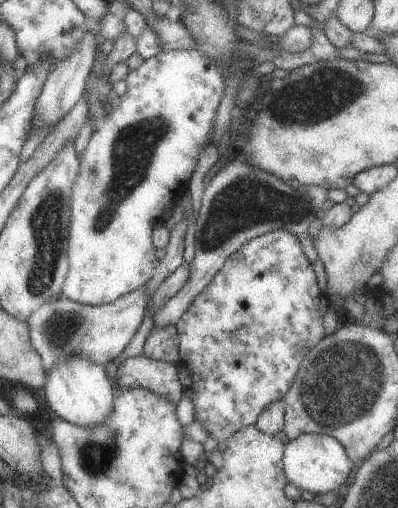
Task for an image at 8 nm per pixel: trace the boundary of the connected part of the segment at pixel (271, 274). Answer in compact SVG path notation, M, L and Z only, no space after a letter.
M263 233L232 252L177 319L178 367L190 373L178 375L181 395L190 399L193 419L217 443L229 440L239 429L255 425L260 412L288 391L306 353L325 336L322 316L328 297L316 286L310 265L293 233Z

